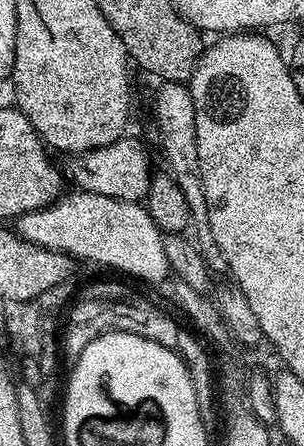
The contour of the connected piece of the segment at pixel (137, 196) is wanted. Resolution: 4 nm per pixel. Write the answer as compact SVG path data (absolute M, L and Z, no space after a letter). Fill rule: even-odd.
M124 135L118 141L109 143L100 149L77 153L66 158L65 173L76 190L105 195L122 201L142 202L151 186L153 168L147 158L147 149L132 135Z

